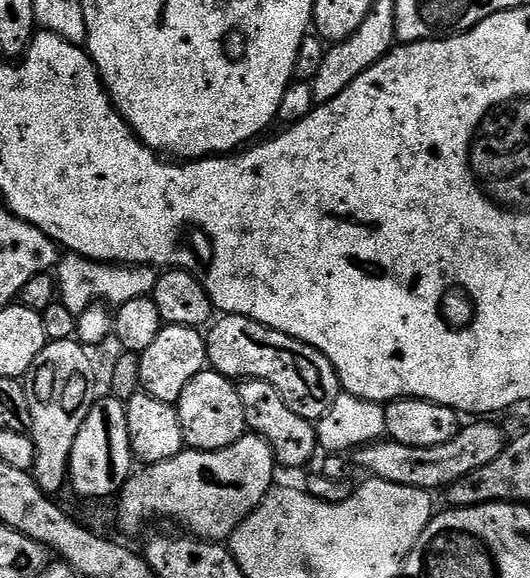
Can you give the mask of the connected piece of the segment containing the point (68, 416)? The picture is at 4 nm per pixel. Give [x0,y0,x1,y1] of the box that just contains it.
[25,338,98,494]

